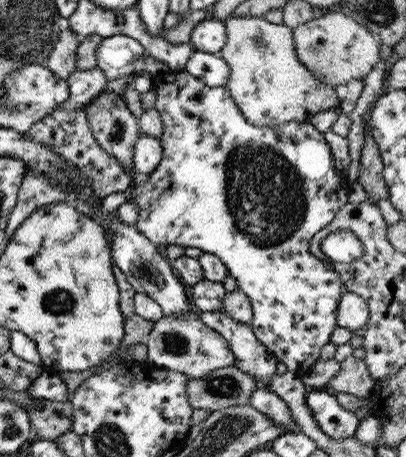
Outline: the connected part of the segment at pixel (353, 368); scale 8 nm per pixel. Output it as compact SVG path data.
M349 355L339 362L337 374L327 381L325 387L335 389L337 393L349 393L357 398L367 399L374 395L376 383L371 378L364 360Z

